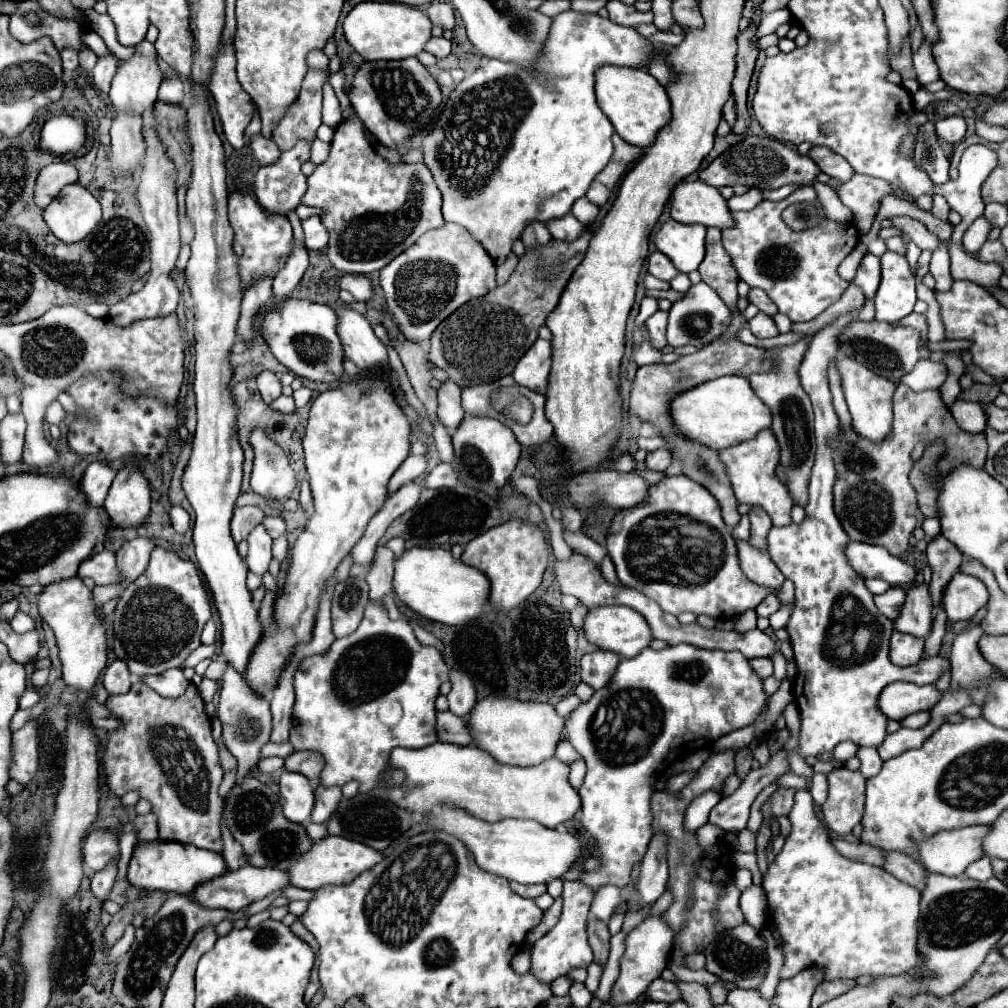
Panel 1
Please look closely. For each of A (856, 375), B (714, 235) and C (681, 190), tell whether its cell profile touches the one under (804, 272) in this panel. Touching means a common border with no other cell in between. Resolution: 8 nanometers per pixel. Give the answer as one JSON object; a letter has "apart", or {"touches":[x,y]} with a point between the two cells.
{"A":"apart","B":{"touches":[729,255]},"C":{"touches":[732,220]}}

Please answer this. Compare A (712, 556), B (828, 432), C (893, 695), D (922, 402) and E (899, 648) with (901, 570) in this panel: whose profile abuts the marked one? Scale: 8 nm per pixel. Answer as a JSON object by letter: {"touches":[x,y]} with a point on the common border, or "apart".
{"A":"apart","B":{"touches":[848,562]},"C":"apart","D":{"touches":[877,544]},"E":"apart"}

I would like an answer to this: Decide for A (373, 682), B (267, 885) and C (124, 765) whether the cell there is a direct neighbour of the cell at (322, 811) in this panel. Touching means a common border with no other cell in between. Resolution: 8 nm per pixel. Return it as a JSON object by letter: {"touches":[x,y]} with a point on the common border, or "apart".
{"A":{"touches":[329,787]},"B":"apart","C":"apart"}

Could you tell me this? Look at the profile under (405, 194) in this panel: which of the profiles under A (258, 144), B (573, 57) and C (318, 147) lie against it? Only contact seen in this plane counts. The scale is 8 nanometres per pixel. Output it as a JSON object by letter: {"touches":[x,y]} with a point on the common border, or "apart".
{"A":"apart","B":{"touches":[438,190]},"C":{"touches":[327,156]}}

